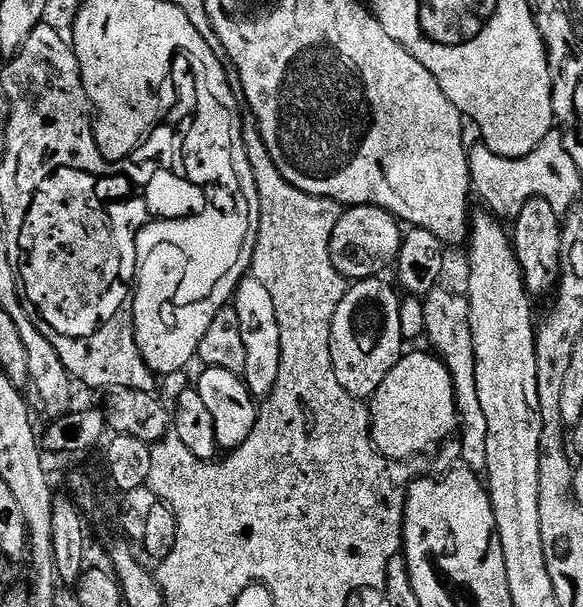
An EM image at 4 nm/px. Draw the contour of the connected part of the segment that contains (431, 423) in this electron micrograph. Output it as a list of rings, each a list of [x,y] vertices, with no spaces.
[[[429,351],[409,352],[399,359],[388,378],[380,382],[368,404],[372,443],[391,462],[432,451],[453,432],[454,436],[459,427],[458,401],[454,399],[450,371]]]

